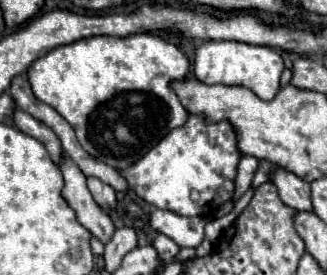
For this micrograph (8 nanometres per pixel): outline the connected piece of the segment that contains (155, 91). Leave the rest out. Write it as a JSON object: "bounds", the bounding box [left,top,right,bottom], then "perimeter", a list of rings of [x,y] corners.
{"bounds":[28,33,188,169],"perimeter":[[[138,33],[130,37],[88,37],[62,47],[52,49],[48,55],[36,59],[28,69],[28,81],[34,95],[54,107],[76,131],[76,137],[84,151],[98,161],[126,169],[140,155],[152,149],[172,129],[180,127],[188,119],[188,111],[182,107],[176,93],[168,87],[172,79],[182,79],[188,73],[186,55],[172,43],[160,39],[154,33]]]}

